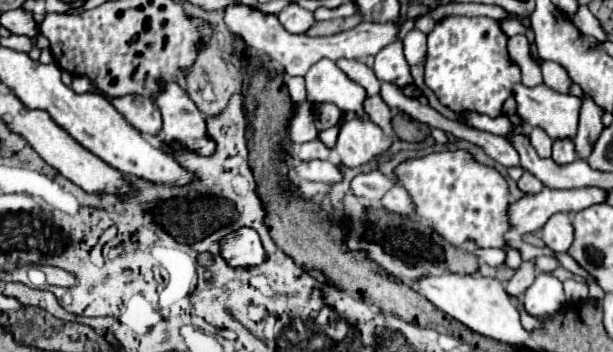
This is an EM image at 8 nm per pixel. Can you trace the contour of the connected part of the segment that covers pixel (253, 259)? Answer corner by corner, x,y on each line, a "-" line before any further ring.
239,227
219,239
219,255
229,267
251,269
267,261
267,253
255,229

